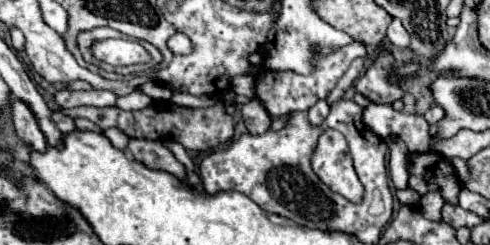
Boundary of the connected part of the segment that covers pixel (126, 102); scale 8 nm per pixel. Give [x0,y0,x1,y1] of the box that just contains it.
[116,91,154,111]

